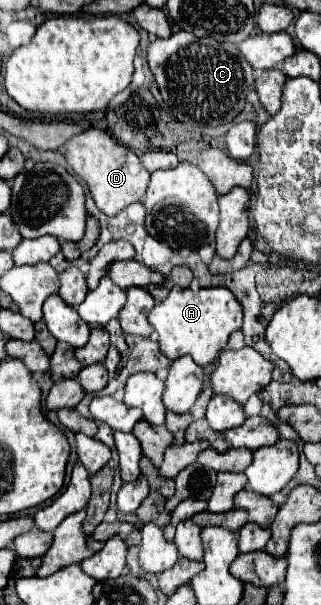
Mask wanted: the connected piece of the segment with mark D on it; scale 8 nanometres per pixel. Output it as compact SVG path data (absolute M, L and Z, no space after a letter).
M89 129L71 137L65 145L65 159L89 185L97 207L105 215L117 215L127 205L141 201L149 185L149 171L141 165L141 159L131 149L125 149L125 145L113 141L101 129Z

